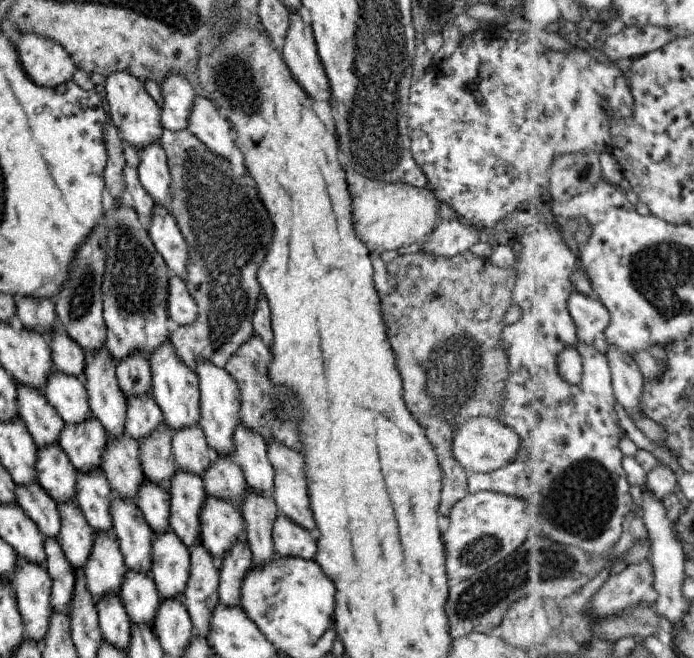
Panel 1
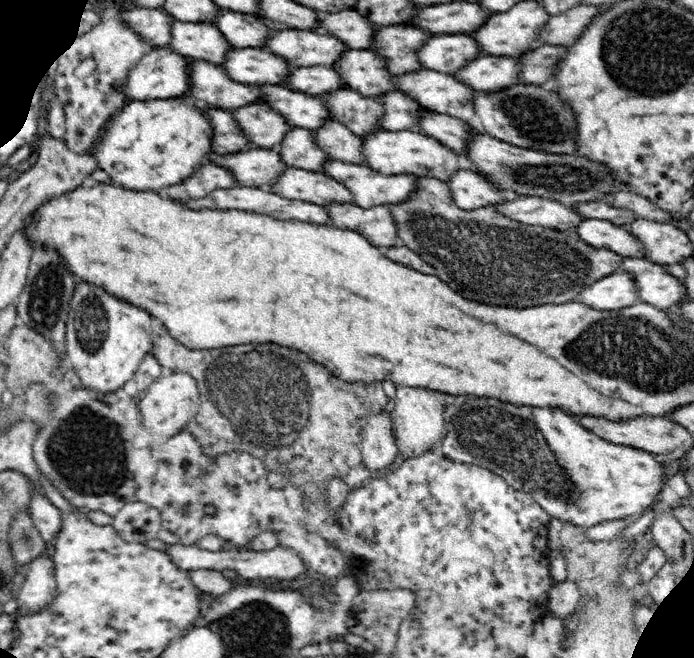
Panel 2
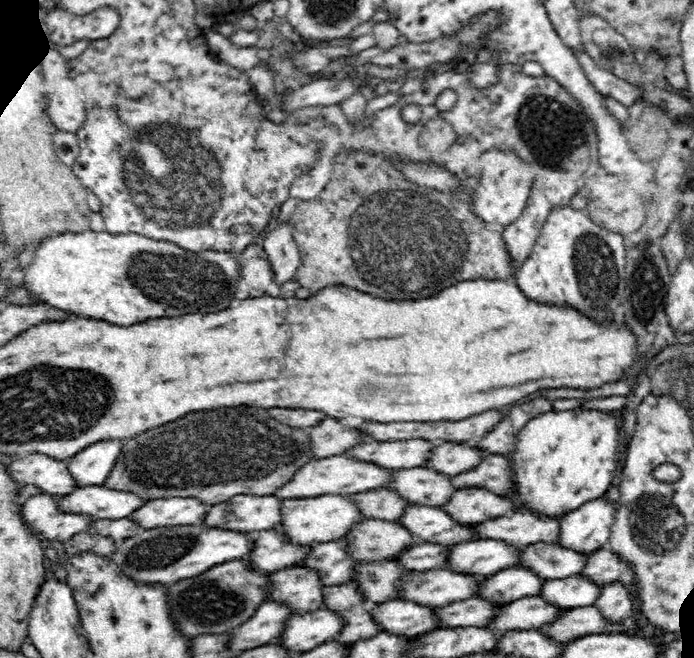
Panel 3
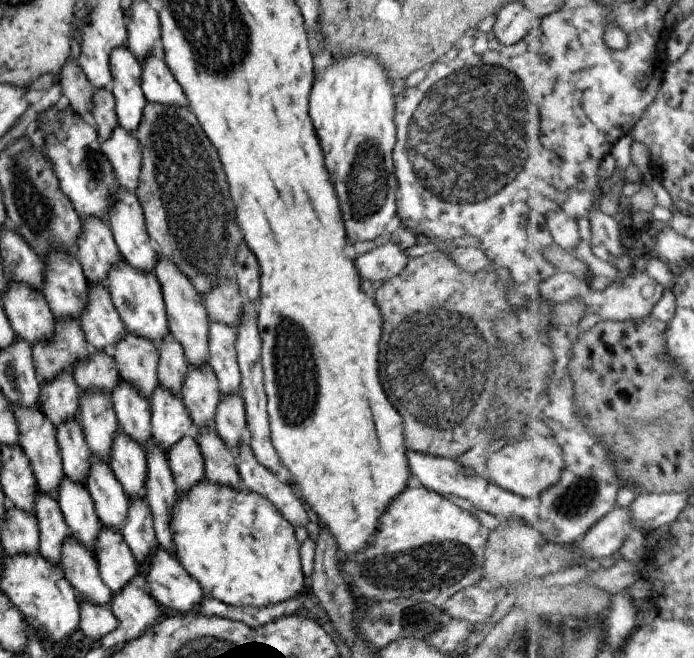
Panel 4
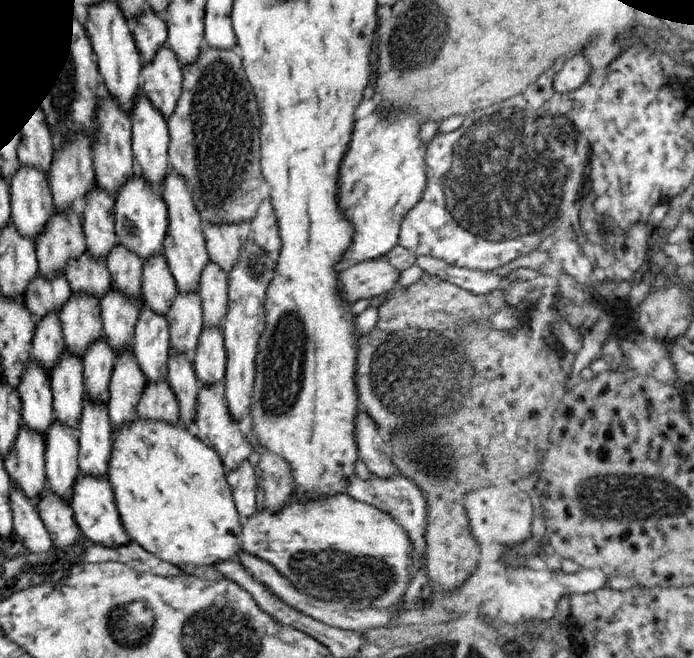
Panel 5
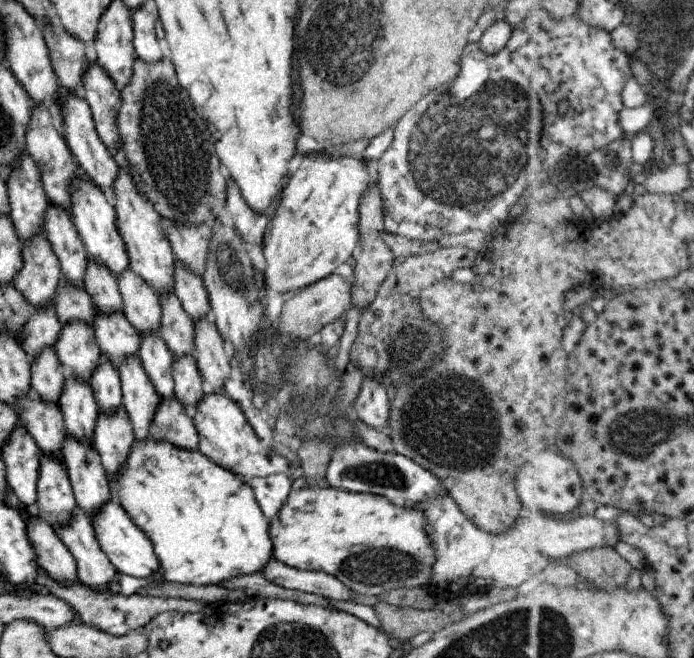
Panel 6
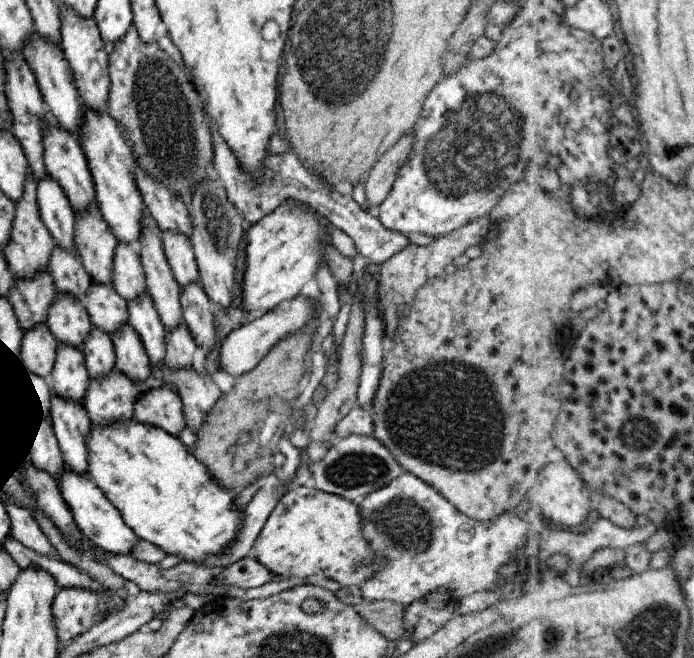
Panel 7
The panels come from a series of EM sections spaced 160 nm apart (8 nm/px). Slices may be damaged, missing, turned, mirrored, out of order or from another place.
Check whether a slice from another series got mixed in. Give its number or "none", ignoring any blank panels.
none

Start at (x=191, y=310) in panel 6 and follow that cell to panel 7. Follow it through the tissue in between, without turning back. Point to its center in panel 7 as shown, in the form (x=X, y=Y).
(x=177, y=248)

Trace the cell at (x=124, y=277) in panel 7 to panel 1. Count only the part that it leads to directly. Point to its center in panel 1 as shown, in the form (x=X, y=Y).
(x=192, y=454)

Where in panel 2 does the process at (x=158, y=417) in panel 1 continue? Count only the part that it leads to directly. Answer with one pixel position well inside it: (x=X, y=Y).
(x=401, y=112)

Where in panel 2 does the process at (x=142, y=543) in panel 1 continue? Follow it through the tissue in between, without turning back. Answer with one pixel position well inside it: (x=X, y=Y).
(x=304, y=47)

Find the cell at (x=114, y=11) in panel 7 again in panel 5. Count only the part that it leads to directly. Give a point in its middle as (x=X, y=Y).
(x=185, y=17)

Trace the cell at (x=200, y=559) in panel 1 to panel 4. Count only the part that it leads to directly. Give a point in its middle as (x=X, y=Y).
(x=160, y=491)

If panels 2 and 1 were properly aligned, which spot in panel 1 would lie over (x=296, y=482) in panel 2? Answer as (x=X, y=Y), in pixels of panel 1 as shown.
(x=506, y=302)

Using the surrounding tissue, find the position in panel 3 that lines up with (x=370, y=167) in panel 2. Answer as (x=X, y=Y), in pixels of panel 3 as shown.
(x=376, y=490)

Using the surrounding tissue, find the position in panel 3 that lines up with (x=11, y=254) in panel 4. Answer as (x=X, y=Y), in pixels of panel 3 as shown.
(x=217, y=648)

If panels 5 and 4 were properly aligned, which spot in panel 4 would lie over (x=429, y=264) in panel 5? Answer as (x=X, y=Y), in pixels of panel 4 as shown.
(x=412, y=247)

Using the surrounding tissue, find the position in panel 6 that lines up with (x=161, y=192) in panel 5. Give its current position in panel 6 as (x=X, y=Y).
(x=134, y=239)

